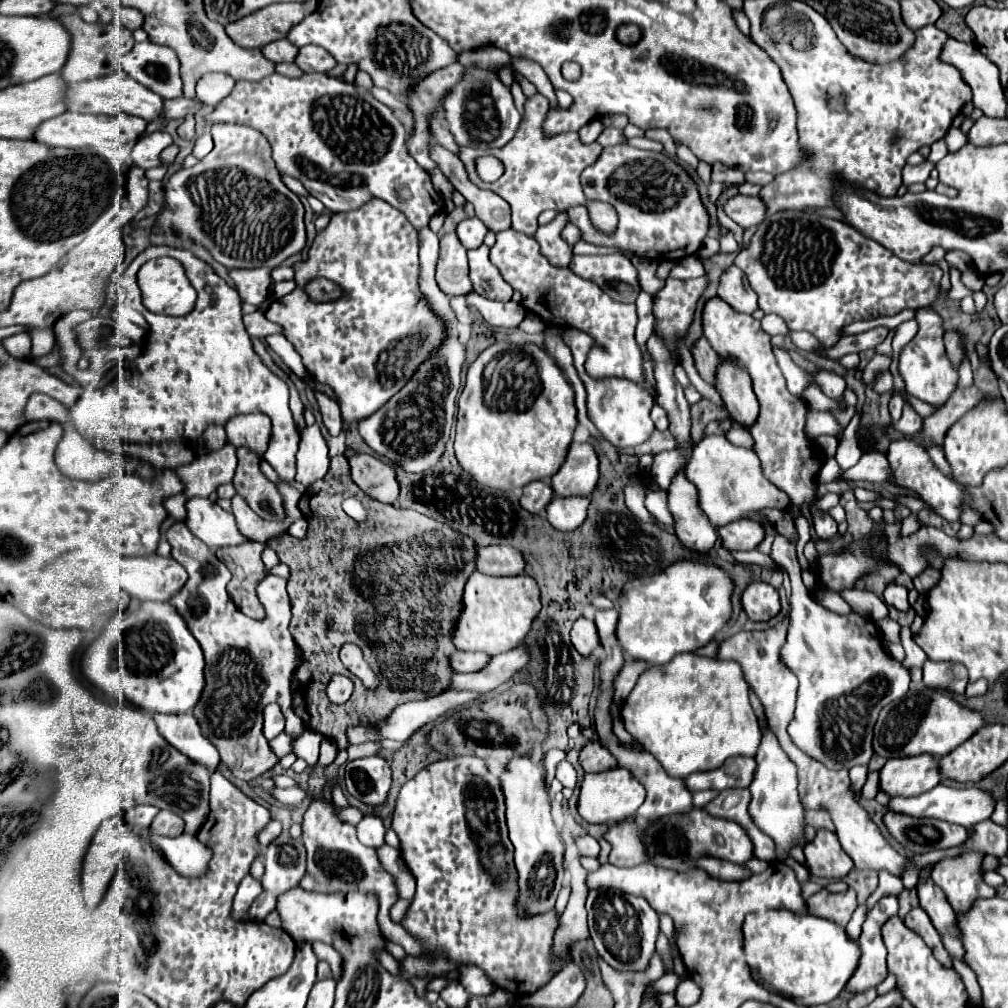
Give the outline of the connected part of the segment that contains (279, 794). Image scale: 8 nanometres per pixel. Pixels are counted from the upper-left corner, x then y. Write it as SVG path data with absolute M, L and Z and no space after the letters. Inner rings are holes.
M273 787L271 791L271 797L277 799L281 805L299 805L303 799L305 799L305 791L299 789L299 787L289 787L289 789L279 789L279 787Z

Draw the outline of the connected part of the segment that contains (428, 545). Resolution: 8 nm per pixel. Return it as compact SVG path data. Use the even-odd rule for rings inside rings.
M343 455L331 459L329 473L315 487L309 487L305 491L299 507L309 519L307 537L293 539L291 535L281 535L267 541L267 545L273 547L279 555L281 563L285 563L291 571L287 581L287 593L293 607L293 619L289 629L301 651L301 665L291 677L293 711L297 717L303 719L307 729L319 731L321 735L333 739L339 749L347 749L347 725L377 723L385 719L397 705L437 695L445 691L445 685L449 685L449 677L453 673L449 669L449 653L455 651L449 629L453 629L457 609L461 609L461 589L465 587L469 575L475 571L475 543L469 541L469 537L461 537L461 533L453 533L453 529L445 529L445 525L417 511L397 509L393 505L379 503L367 497L353 483L347 457ZM347 497L363 497L363 505L367 507L367 521L353 521L341 509L341 503ZM347 641L361 647L365 661L381 681L377 689L361 687L361 679L343 669L339 661L339 649ZM333 673L343 673L355 683L351 699L343 705L333 705L325 695L327 681Z

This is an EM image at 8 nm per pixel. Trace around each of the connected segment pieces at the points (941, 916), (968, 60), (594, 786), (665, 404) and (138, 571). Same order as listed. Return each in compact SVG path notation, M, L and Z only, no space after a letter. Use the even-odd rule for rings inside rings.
M929 879L927 883L917 885L917 895L919 895L921 907L927 911L935 929L941 933L947 953L953 959L959 959L965 963L965 949L963 949L961 931L957 927L957 915L951 909L951 905L947 903L945 893L941 893L941 889L937 885L933 885L933 881Z
M947 39L941 61L957 67L973 91L973 105L989 117L1005 117L1007 103L999 83L999 69L973 43Z
M615 767L601 773L585 773L579 793L579 815L589 823L617 823L633 815L643 801L643 785L625 767Z
M651 335L651 339L647 341L649 353L655 359L655 379L657 379L657 403L667 411L669 415L669 431L677 437L679 447L691 449L691 421L689 421L689 403L683 395L683 387L677 385L675 377L673 377L673 367L675 365L665 365L665 361L661 361L661 341L657 341L657 337Z
M127 557L121 573L121 589L139 601L169 601L187 581L187 571L165 557Z

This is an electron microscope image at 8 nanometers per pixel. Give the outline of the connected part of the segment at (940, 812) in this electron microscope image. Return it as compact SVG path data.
M937 785L931 791L919 795L919 797L893 797L889 803L891 811L899 811L899 813L909 813L913 817L935 817L935 819L945 819L949 823L957 823L963 827L973 827L979 821L987 821L991 819L993 811L995 811L995 797L989 791L983 791L979 787L965 787L965 789L953 789L953 787L945 787L945 785Z

